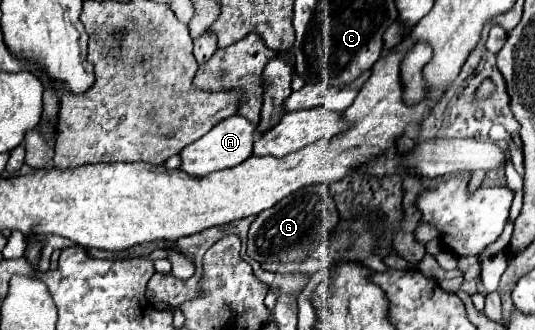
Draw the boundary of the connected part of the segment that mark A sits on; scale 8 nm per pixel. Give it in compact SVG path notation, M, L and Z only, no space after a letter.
M231 116L223 122L219 122L217 126L211 128L209 134L205 134L203 138L195 140L193 144L189 144L187 148L181 150L181 160L183 160L181 170L187 174L193 174L193 176L205 176L205 174L241 164L243 160L253 156L255 130L257 130L257 126L249 124L249 120L243 116Z

